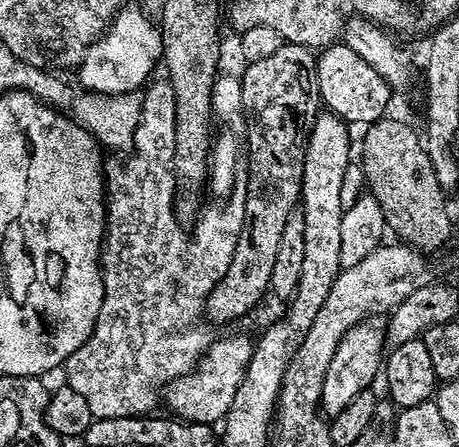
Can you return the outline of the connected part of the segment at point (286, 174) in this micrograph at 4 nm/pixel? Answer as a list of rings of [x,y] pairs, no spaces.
[[[285,43],[269,55],[267,59],[247,62],[240,77],[242,87],[243,108],[248,109],[248,117],[252,126],[248,129],[248,145],[246,141],[246,163],[249,171],[248,189],[244,198],[244,230],[236,241],[234,259],[226,271],[226,275],[214,287],[208,297],[206,317],[212,321],[236,321],[244,317],[270,289],[270,271],[274,271],[274,258],[278,256],[278,243],[282,240],[282,231],[286,231],[286,221],[300,204],[300,188],[304,174],[304,160],[308,137],[316,122],[316,114],[321,112],[322,102],[320,88],[316,78],[317,54],[307,45],[290,45]]]

